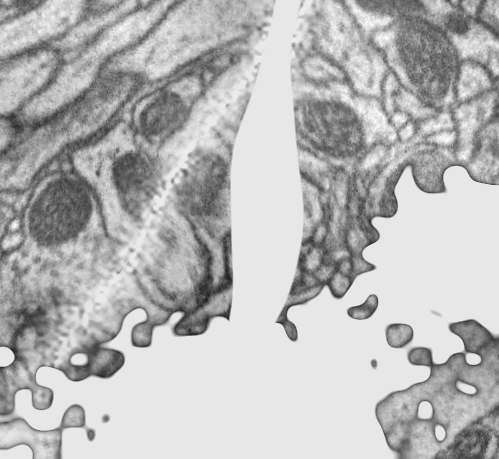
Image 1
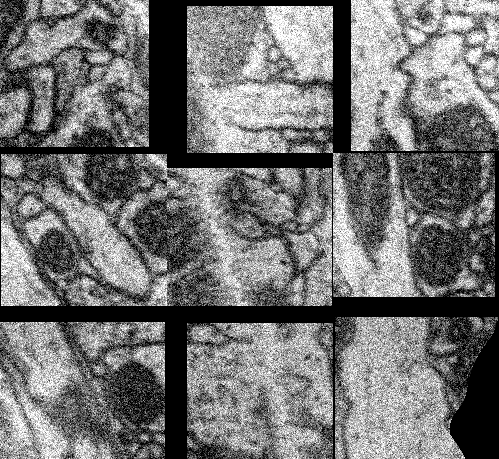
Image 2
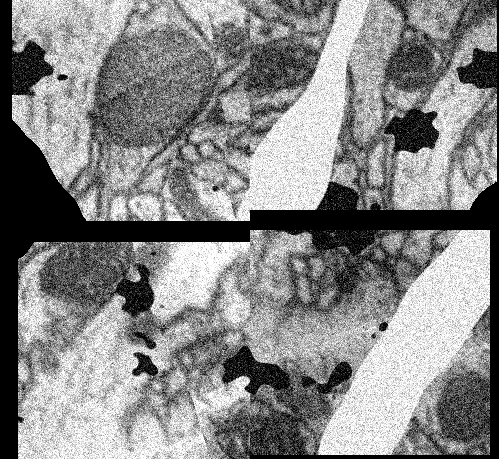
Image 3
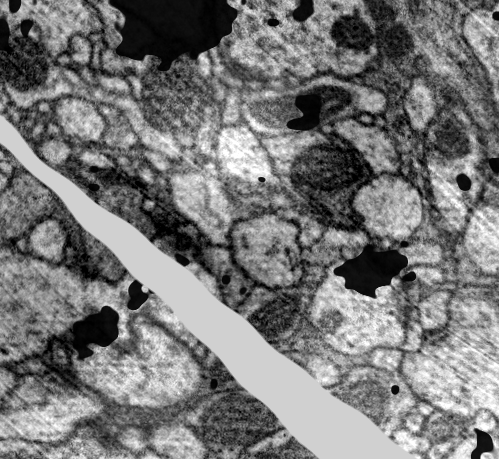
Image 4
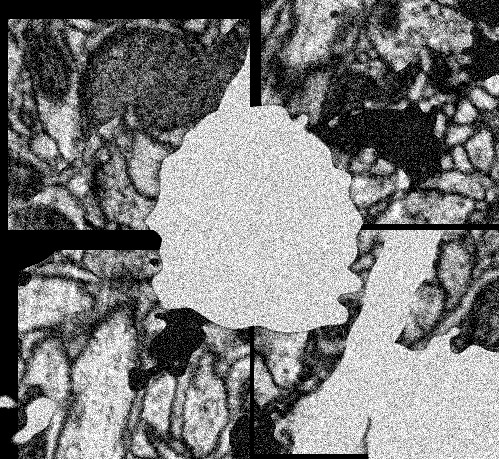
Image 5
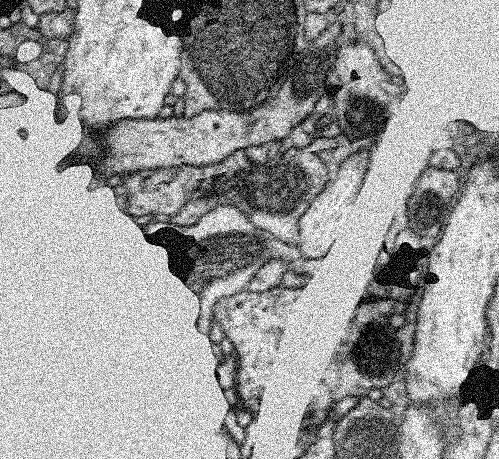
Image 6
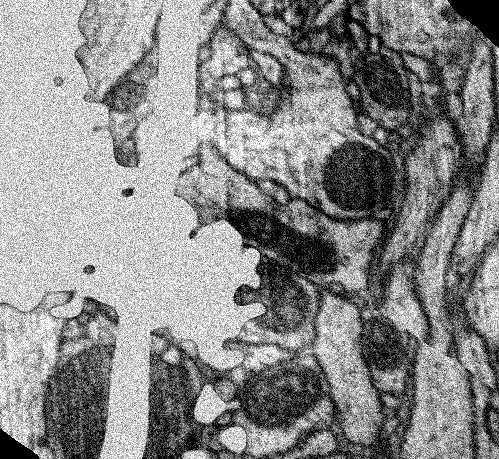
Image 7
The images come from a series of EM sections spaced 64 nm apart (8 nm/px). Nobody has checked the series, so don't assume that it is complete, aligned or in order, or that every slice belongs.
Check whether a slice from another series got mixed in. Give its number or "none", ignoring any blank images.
4

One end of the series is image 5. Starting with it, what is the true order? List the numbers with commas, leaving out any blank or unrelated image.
5, 6, 2, 3, 7, 1

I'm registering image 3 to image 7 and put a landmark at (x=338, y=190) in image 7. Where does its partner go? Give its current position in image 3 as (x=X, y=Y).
(x=447, y=416)

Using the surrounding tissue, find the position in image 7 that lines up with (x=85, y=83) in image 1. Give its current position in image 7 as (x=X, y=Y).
(x=417, y=288)

